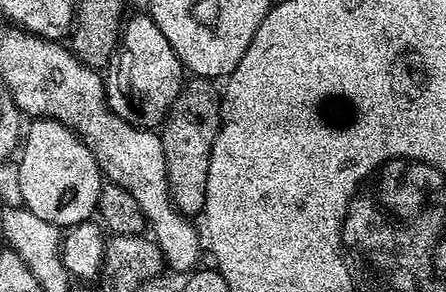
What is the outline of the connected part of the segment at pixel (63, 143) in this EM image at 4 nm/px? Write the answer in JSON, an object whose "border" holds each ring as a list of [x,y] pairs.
{"border":[[[41,117],[31,124],[23,134],[16,165],[23,206],[46,219],[46,223],[61,227],[81,225],[97,212],[100,204],[102,174],[98,163],[78,134],[62,123]]]}

